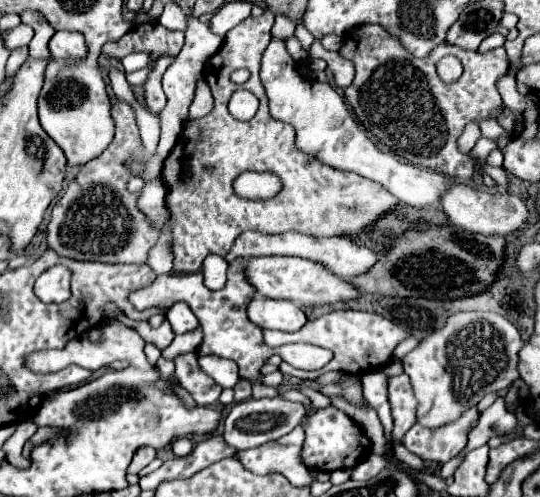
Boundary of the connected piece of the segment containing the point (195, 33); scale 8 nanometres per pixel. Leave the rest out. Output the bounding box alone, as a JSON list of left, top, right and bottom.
[144,17,224,183]

